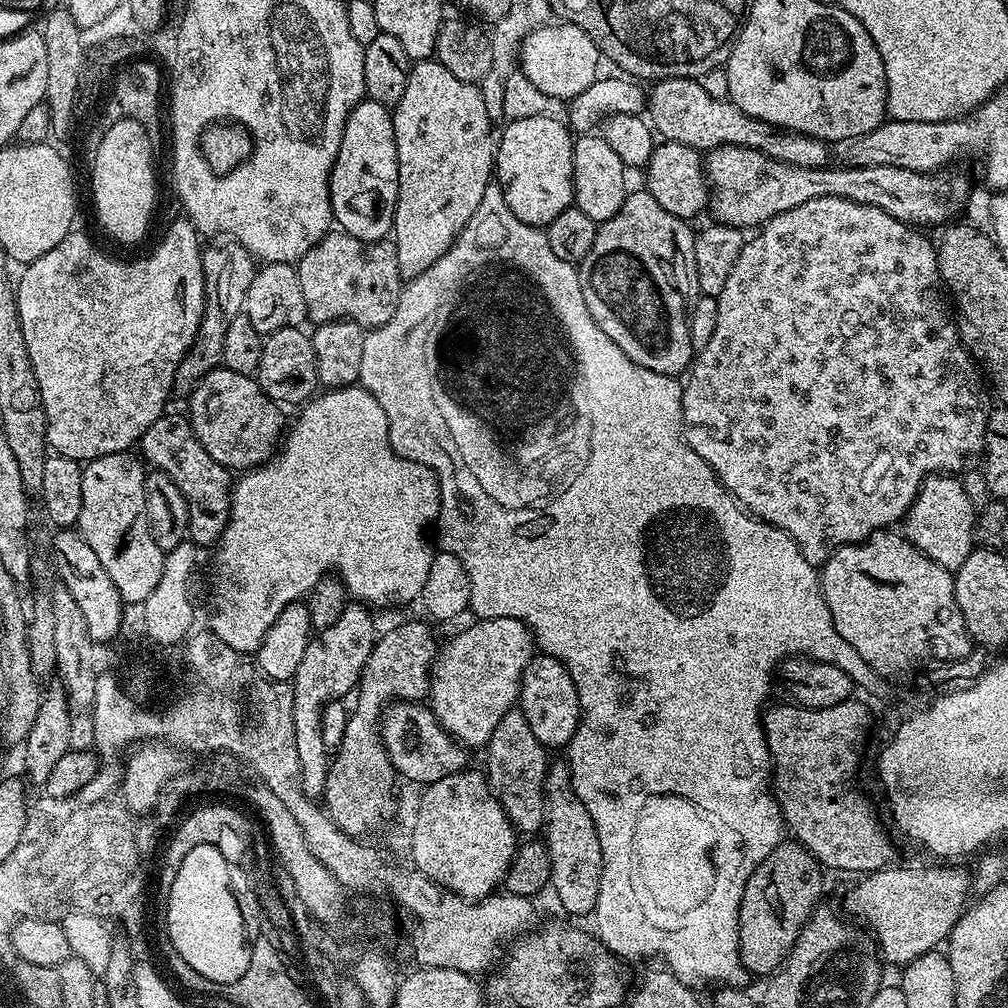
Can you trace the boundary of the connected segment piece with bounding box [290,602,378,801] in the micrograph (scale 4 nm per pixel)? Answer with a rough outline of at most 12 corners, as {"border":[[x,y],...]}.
{"border":[[359,602],[309,639],[290,681],[300,785],[323,797],[322,710],[359,685],[378,632]]}

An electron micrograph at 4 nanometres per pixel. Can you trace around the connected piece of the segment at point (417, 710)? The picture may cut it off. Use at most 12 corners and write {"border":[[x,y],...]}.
{"border":[[393,702],[380,737],[397,777],[427,786],[469,749],[420,702]]}

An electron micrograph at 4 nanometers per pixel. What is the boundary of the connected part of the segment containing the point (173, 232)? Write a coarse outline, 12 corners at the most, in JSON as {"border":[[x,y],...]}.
{"border":[[187,218],[73,230],[15,281],[47,447],[129,451],[204,313]]}

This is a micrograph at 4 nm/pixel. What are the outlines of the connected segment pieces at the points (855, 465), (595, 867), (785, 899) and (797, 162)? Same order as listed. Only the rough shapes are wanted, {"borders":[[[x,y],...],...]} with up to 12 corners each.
{"borders":[[[770,218],[684,441],[806,562],[985,447],[933,241]],[[567,759],[544,775],[551,891],[595,913],[602,846]],[[792,838],[749,874],[740,961],[780,969],[821,903],[822,865]],[[699,79],[655,81],[646,116],[664,140],[758,150],[829,167],[829,141],[750,118]]]}

